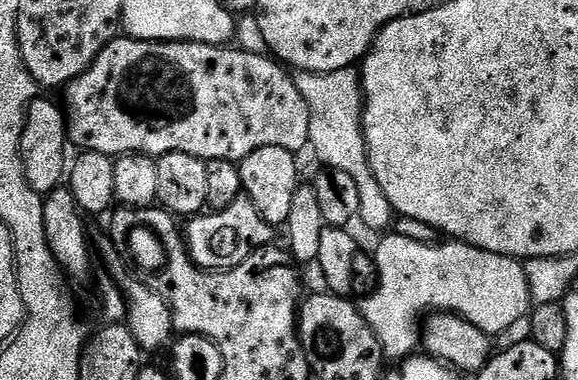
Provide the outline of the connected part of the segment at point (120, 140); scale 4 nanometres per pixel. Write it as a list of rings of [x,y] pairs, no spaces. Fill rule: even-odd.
[[[119,35],[114,38],[112,43],[108,43],[108,47],[104,47],[104,51],[100,51],[100,55],[92,63],[92,67],[88,67],[88,71],[84,71],[84,75],[80,75],[76,80],[71,81],[65,86],[64,94],[66,93],[66,103],[64,102],[64,120],[66,128],[66,136],[71,146],[79,145],[79,150],[88,153],[106,153],[108,156],[117,158],[123,153],[144,153],[155,159],[162,157],[165,153],[187,153],[193,157],[200,157],[203,161],[209,163],[212,161],[232,161],[240,163],[248,155],[252,155],[252,151],[263,149],[264,147],[280,147],[284,151],[295,155],[301,154],[301,149],[304,150],[310,143],[310,116],[308,115],[308,103],[304,103],[304,95],[300,95],[298,90],[297,80],[277,60],[271,59],[269,56],[260,53],[246,53],[237,47],[223,47],[221,45],[201,45],[195,41],[152,41],[149,39],[139,39],[133,35]]]

